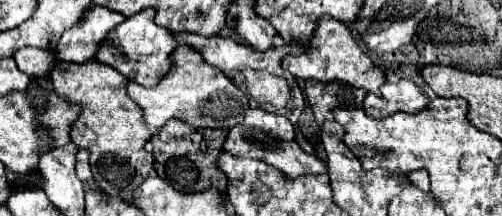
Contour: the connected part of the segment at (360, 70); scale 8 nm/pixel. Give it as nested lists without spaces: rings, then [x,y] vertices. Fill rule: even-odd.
[[[323,17],[319,21],[319,27],[315,31],[315,37],[307,43],[309,51],[295,57],[295,55],[287,55],[287,59],[283,59],[283,67],[287,71],[291,71],[297,79],[307,81],[307,79],[317,79],[317,81],[341,81],[345,85],[363,89],[367,93],[373,95],[381,95],[381,85],[387,81],[385,73],[381,67],[377,67],[371,57],[353,41],[353,35],[349,31],[349,27],[337,19],[331,17]]]

